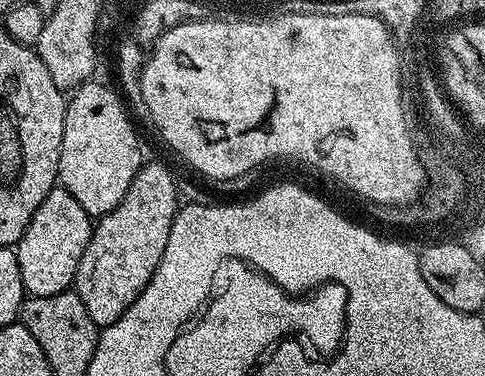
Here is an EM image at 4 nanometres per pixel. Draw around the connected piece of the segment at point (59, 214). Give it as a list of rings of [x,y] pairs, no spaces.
[[[62,186],[52,188],[51,193],[45,198],[45,202],[41,202],[41,206],[37,206],[25,234],[19,239],[17,245],[21,282],[27,296],[61,294],[74,285],[77,266],[81,266],[81,254],[85,254],[85,246],[89,246],[92,227],[92,216],[83,209],[81,202],[77,202],[77,198],[73,198],[73,194],[69,194]]]

